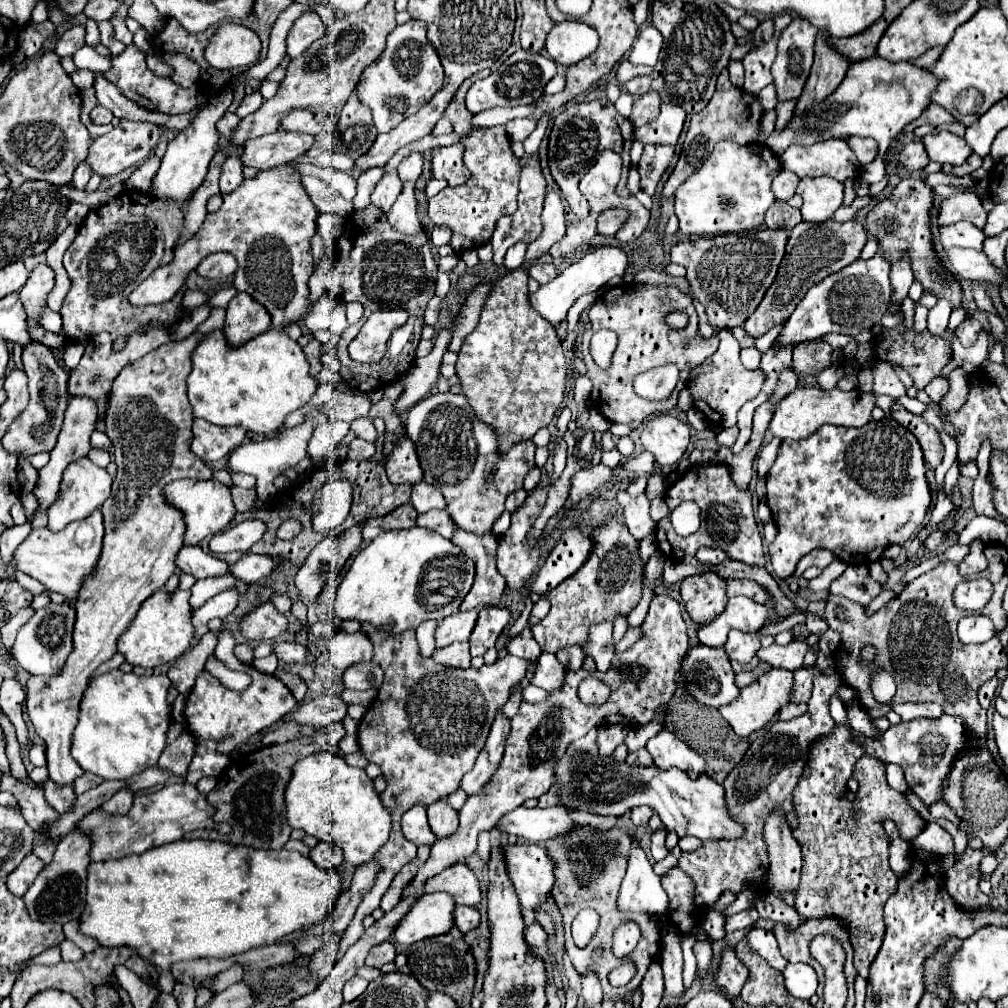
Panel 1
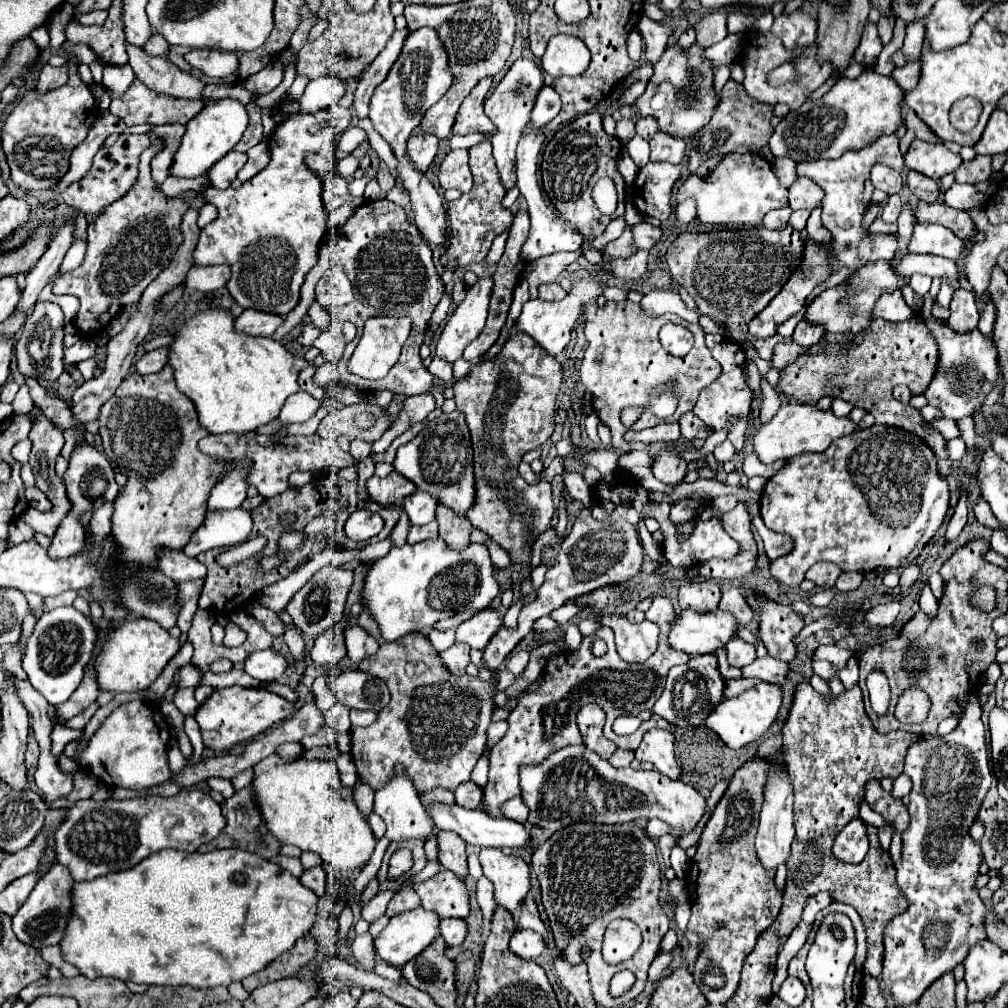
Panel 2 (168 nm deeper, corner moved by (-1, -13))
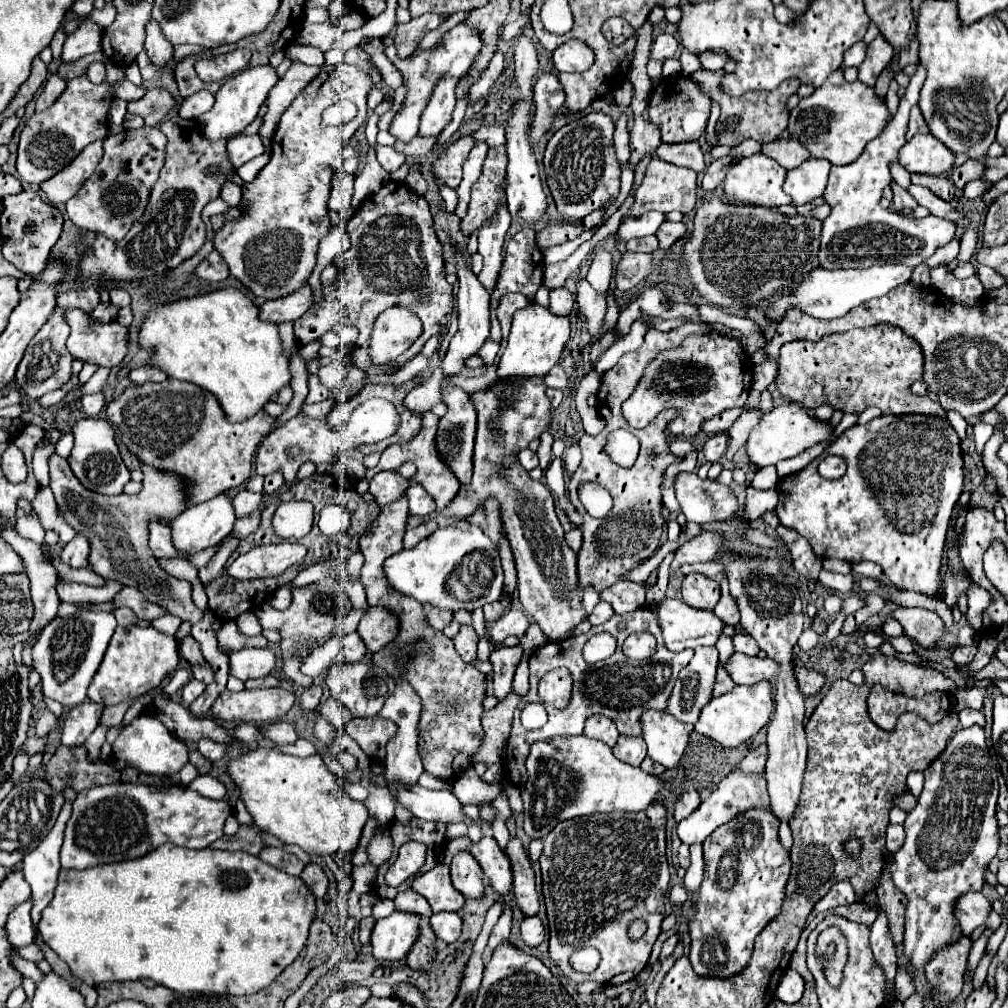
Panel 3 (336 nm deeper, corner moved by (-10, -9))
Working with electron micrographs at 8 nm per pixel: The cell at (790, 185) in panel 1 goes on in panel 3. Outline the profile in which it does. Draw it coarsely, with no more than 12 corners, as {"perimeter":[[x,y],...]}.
{"perimeter":[[779,137],[761,151],[785,169],[811,157],[795,137]]}

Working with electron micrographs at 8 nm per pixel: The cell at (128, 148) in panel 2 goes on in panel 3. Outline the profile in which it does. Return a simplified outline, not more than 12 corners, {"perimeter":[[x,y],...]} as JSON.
{"perimeter":[[159,127],[103,141],[67,217],[121,241],[165,161]]}

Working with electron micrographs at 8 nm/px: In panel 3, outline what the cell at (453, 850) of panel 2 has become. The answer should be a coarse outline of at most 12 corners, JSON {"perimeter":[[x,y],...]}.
{"perimeter":[[471,853],[453,857],[451,881],[465,899],[485,895],[483,871]]}

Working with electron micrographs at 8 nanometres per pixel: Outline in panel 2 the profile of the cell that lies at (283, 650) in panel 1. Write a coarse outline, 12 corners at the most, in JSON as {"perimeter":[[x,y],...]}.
{"perimeter":[[274,649],[256,651],[244,671],[254,679],[276,681],[286,671],[286,657]]}

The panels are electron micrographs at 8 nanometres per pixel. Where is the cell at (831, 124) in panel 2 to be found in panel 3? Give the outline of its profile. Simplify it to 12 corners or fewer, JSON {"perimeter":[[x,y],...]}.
{"perimeter":[[837,69],[791,109],[813,157],[849,165],[883,131],[885,101]]}

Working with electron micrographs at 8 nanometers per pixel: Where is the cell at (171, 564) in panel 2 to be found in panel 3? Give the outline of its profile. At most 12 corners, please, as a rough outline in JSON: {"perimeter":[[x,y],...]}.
{"perimeter":[[149,525],[149,547],[157,559],[179,557],[169,525]]}

